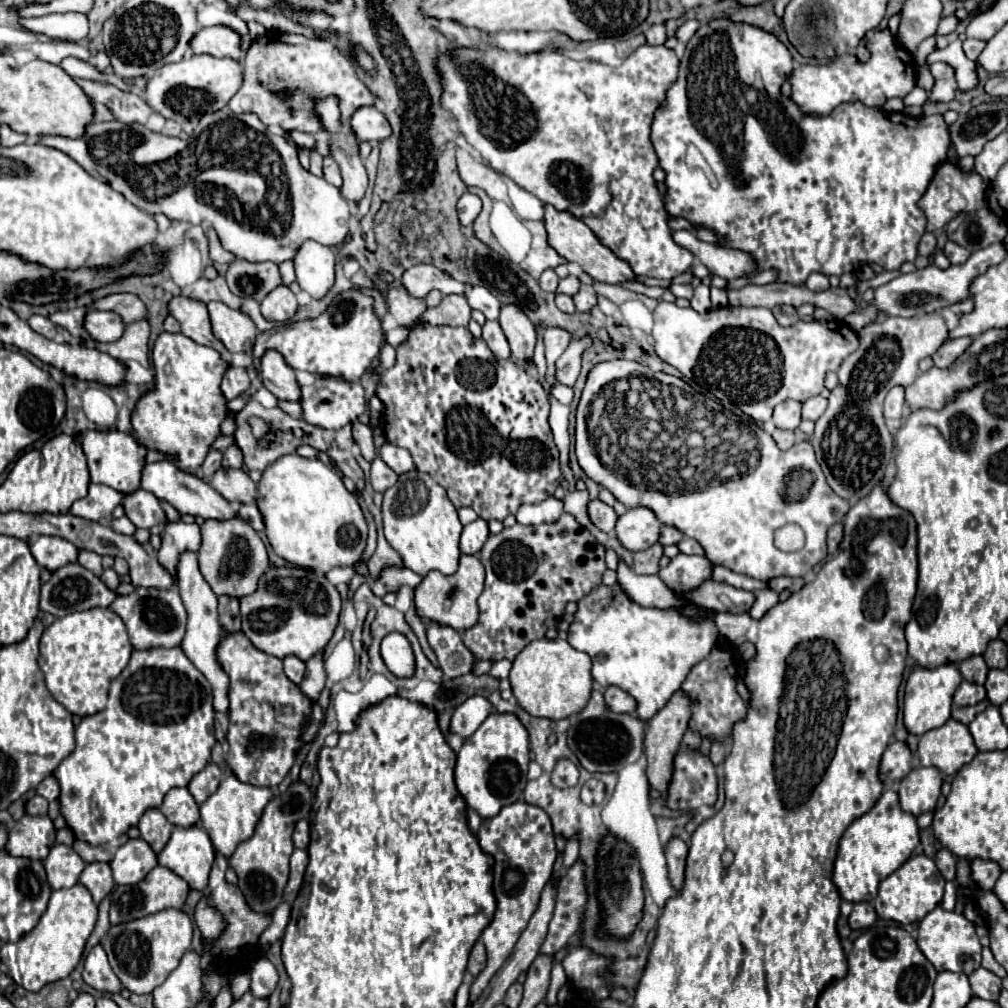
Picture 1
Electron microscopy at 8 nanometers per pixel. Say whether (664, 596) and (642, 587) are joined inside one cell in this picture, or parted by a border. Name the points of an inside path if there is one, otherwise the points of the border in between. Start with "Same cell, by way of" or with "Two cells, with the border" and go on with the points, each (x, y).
Same cell, by way of (645, 587)

